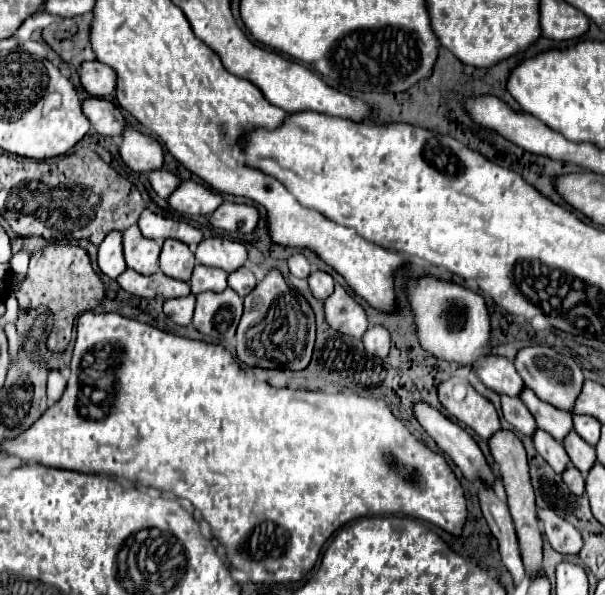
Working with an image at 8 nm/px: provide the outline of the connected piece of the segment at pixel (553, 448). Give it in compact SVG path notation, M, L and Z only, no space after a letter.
M541 429L533 435L533 443L537 453L555 469L555 473L563 473L569 465L569 455L565 447L559 441L553 441L547 437L547 433L541 433Z

